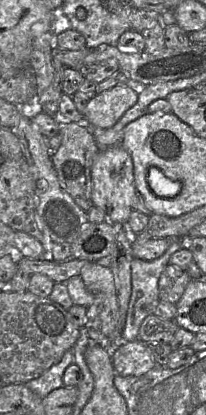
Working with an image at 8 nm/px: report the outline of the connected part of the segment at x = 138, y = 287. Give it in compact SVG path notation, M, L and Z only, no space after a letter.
M189 238L172 240L165 253L155 260L146 261L133 258L131 262L132 293L129 301L125 326L122 332L122 338L124 341L132 342L139 339L139 329L142 322L147 316L153 314L155 307L160 301L158 291L159 277L165 267L169 264L171 256L182 247L187 247L187 239Z

